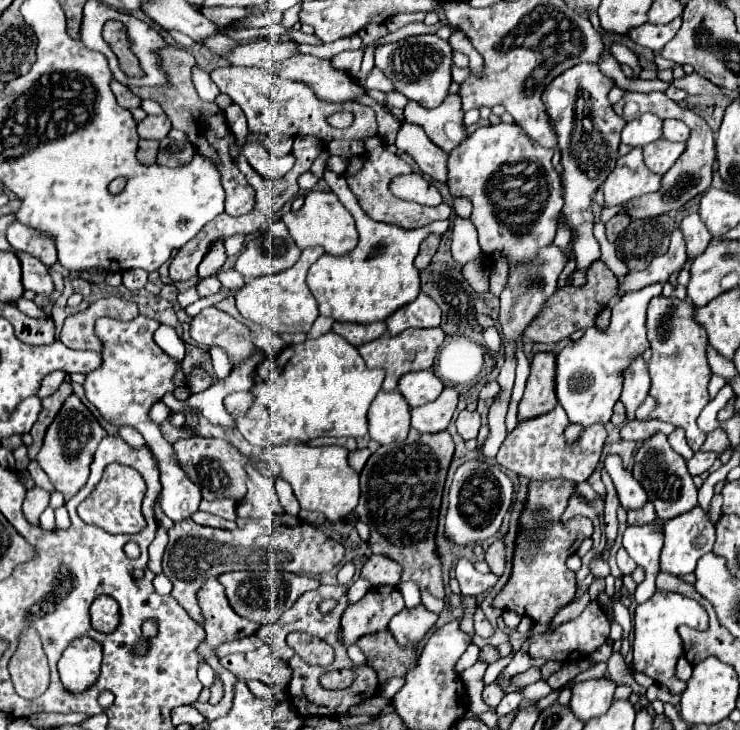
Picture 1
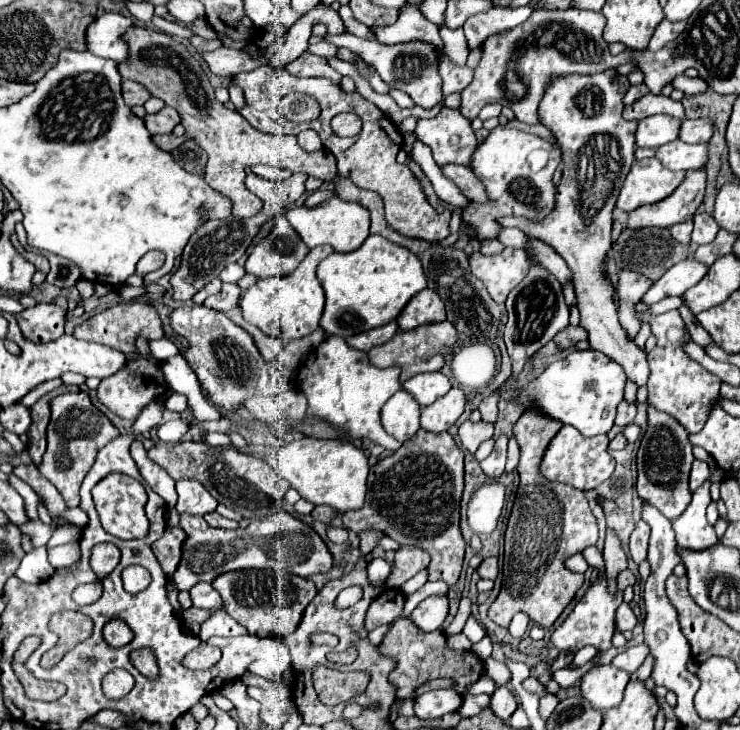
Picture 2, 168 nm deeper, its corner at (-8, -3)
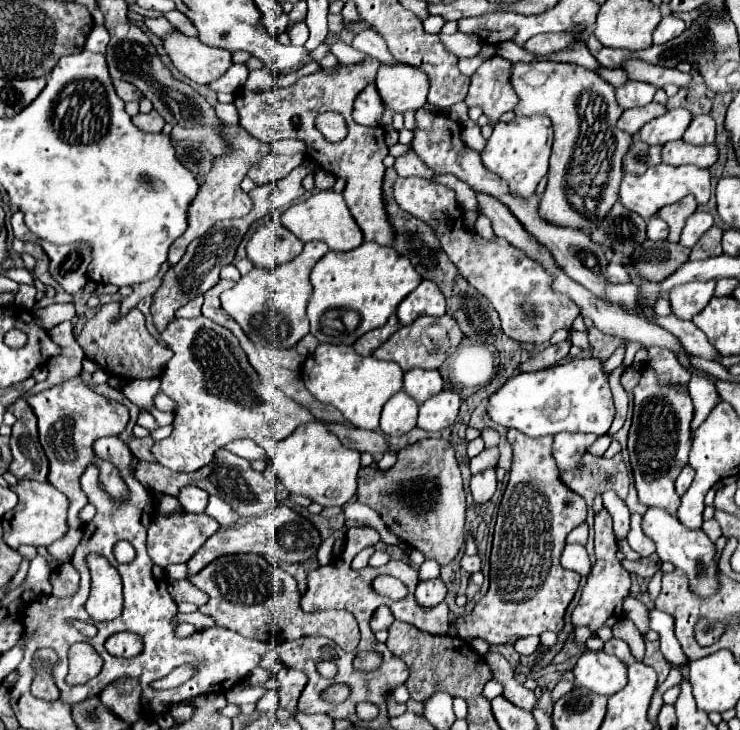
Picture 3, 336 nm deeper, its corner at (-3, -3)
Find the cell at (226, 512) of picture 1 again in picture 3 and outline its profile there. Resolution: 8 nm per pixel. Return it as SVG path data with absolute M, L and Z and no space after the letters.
M210 497L210 505L206 507L206 513L208 513L210 517L214 517L214 519L220 519L222 525L230 525L230 523L234 523L234 519L236 519L234 513L232 513L232 517L230 517L230 507L228 507L220 497Z

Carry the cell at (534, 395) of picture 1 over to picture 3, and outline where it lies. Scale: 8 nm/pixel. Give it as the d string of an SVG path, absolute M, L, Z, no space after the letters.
M508 429L506 437L508 437L508 443L512 445L514 461L510 469L510 481L506 485L506 491L498 509L498 521L494 531L492 555L490 555L490 589L476 603L472 613L464 613L456 619L458 635L464 641L478 637L492 645L506 643L514 637L540 635L544 631L558 633L562 629L564 625L562 617L578 589L580 575L574 571L562 569L558 559L566 545L566 535L574 527L586 521L586 501L562 483L560 471L552 459L552 435L534 439L516 429Z

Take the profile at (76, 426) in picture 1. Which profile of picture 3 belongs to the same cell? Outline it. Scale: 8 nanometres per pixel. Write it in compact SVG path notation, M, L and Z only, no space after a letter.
M80 377L70 379L38 395L32 395L28 397L28 403L38 417L38 433L44 437L44 451L50 465L48 483L52 483L58 491L62 491L70 501L70 507L68 507L70 531L64 539L58 539L56 543L48 545L48 555L52 557L52 561L48 561L48 567L58 569L62 563L72 559L72 553L76 545L80 543L82 523L78 519L78 511L88 503L88 499L84 491L80 491L78 479L84 473L84 467L94 461L92 443L106 435L120 435L128 423L128 409L120 403L114 403L114 401L110 403L108 399L100 397L98 393L88 389Z

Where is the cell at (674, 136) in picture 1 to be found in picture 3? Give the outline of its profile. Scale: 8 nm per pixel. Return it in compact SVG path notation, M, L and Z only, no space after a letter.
M696 115L682 139L692 145L706 145L706 143L714 143L714 137L716 137L714 119L710 115Z

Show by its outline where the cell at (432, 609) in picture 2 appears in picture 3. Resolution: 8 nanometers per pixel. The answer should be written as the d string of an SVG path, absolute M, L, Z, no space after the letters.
M440 579L418 583L416 593L414 593L416 603L420 603L420 607L424 607L424 609L432 609L438 603L442 603L444 595L446 595L446 587L444 587L444 583Z

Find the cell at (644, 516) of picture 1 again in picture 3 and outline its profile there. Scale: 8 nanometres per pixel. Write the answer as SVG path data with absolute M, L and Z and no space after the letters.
M632 515L632 525L630 525L630 533L628 533L628 545L636 553L640 553L642 557L650 557L654 553L652 539L648 539L648 535L644 535L640 523L642 523L642 515Z

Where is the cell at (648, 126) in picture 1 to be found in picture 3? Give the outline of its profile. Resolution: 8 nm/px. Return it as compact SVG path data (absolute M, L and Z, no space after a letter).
M672 109L666 111L664 115L648 121L642 129L640 129L640 139L648 145L664 145L668 141L678 141L682 139L688 123L692 121L690 111L684 109Z

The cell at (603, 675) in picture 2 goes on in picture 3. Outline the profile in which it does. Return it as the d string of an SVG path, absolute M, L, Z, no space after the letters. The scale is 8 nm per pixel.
M584 651L572 669L576 683L596 695L614 695L626 685L626 667L604 651Z

